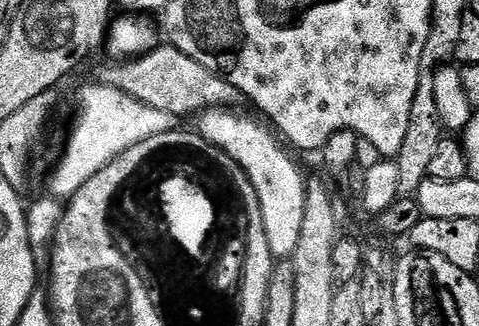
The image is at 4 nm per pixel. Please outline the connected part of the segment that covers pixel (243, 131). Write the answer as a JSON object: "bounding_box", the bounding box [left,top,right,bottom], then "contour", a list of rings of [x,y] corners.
{"bounding_box":[197,108,307,259],"contour":[[[227,108],[206,111],[198,122],[197,130],[204,140],[228,153],[248,174],[248,180],[260,198],[268,246],[276,259],[290,259],[301,240],[301,222],[305,220],[307,195],[305,174],[299,171],[298,164],[291,159],[292,151],[262,121],[259,123],[251,118],[242,118],[239,112]]]}

